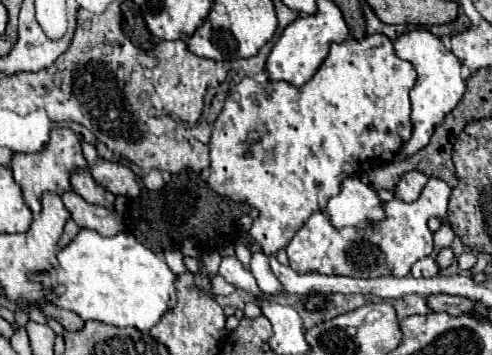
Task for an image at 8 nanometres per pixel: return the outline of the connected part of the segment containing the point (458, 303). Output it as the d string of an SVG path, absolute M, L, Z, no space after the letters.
M434 293L426 297L426 305L434 311L446 311L450 315L460 315L464 313L474 313L472 301L464 299L464 297L456 297L456 295L448 295L448 293Z

